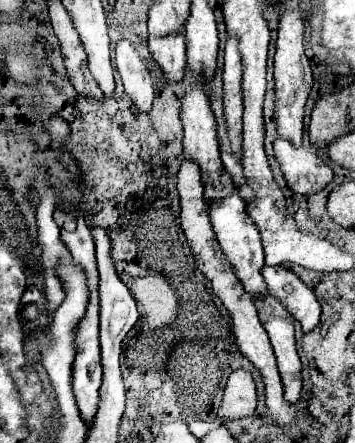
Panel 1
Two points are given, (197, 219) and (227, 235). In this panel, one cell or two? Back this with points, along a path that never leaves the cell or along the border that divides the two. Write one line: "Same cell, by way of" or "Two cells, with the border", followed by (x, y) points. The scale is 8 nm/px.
Two cells, with the border (208, 202), (209, 217), (216, 238), (234, 265), (242, 286), (248, 294), (256, 298)

